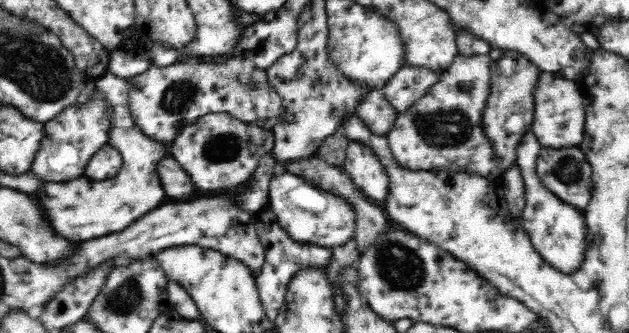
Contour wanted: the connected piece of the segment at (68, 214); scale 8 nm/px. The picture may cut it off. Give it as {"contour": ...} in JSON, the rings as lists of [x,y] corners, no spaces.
{"contour":[[[108,72],[95,81],[97,90],[101,90],[109,106],[111,129],[111,146],[117,146],[121,156],[125,156],[123,168],[111,180],[93,180],[83,174],[73,180],[43,183],[37,192],[29,194],[32,198],[43,200],[43,208],[47,208],[47,216],[51,216],[51,228],[59,232],[59,236],[67,236],[68,241],[82,242],[98,239],[100,236],[121,232],[147,212],[160,207],[165,202],[165,191],[159,184],[157,162],[169,154],[169,146],[150,140],[138,129],[133,113],[130,111],[130,82]]]}

